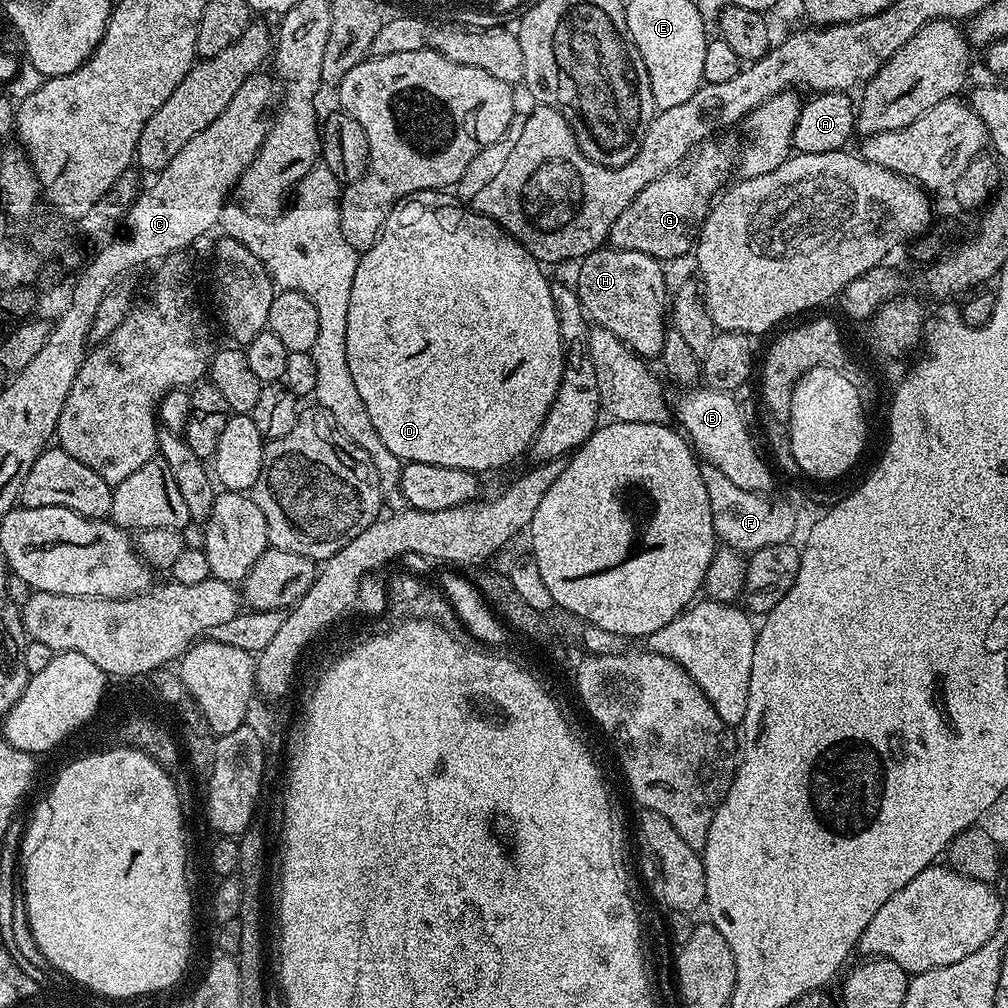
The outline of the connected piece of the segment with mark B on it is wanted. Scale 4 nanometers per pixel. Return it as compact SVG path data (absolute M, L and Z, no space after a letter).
M707 386L697 387L680 405L675 405L674 416L684 423L682 432L698 453L701 461L720 468L734 486L742 486L747 492L771 493L772 472L766 461L760 457L756 444L752 441L750 426L738 412L735 398L727 392Z

